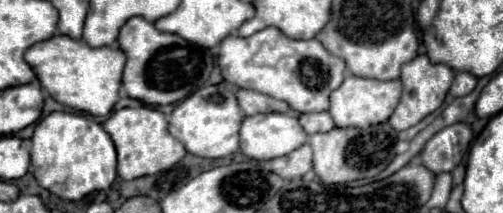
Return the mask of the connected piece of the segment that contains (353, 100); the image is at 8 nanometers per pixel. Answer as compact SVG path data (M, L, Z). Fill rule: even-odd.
M346 75L344 83L330 95L330 115L336 127L370 127L384 123L390 113L398 105L398 97L402 95L402 83L394 81L378 81L378 79L364 79L356 75Z

